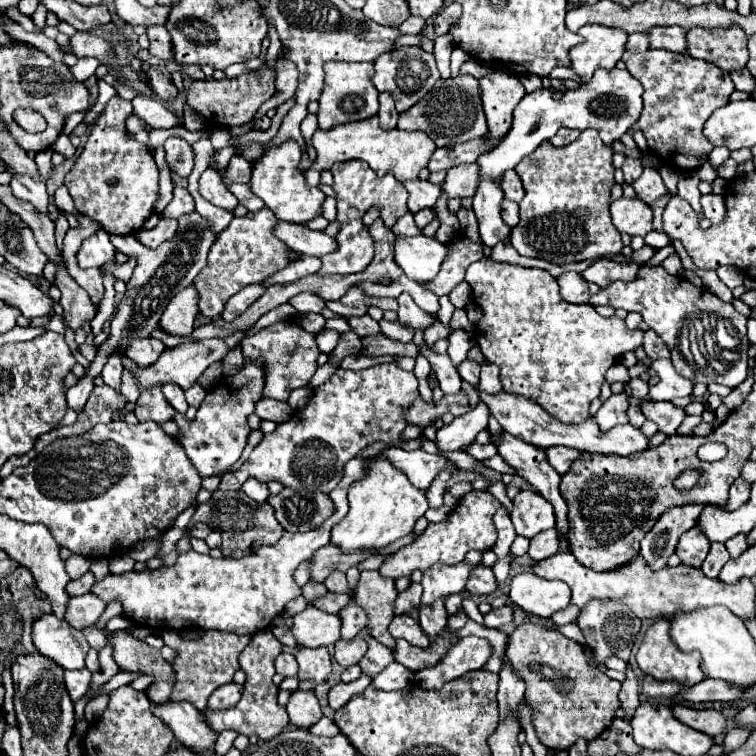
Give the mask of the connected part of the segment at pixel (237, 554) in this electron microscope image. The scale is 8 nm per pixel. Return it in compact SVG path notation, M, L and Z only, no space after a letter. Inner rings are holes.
M213 492L211 500L205 504L199 504L193 520L201 520L211 526L211 530L217 530L223 536L221 552L227 558L241 558L257 552L261 546L277 544L277 540L283 536L281 524L275 520L273 508L269 508L267 502L257 504L255 500L249 500L243 492Z

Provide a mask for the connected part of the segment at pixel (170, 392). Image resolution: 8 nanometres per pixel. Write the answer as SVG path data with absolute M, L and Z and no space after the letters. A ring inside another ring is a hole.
M165 384L165 386L163 386L163 394L165 394L167 402L169 402L177 412L181 412L181 414L187 412L189 406L187 406L187 402L185 402L183 388L177 388L177 386L173 386L173 384Z

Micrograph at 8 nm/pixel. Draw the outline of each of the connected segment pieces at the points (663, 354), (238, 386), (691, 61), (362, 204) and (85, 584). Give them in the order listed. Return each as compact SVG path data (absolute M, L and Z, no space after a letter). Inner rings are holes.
M645 330L643 348L645 348L645 352L647 352L647 356L649 356L651 360L657 360L657 358L669 358L669 350L667 350L665 342L663 342L653 330Z
M245 360L237 374L225 376L216 385L223 385L223 390L215 389L207 393L193 422L181 420L179 414L175 418L183 432L183 436L177 436L177 440L183 444L187 458L201 472L201 476L227 472L241 458L247 444L247 416L253 414L255 404L263 398L261 392L265 386L265 368L261 360Z
M647 50L641 54L625 52L623 62L645 90L645 108L635 128L639 128L647 138L649 150L661 158L669 158L667 162L679 170L697 170L703 166L713 150L713 144L703 136L703 124L717 108L729 102L729 96L735 90L729 74L705 60L667 50Z
M341 162L331 168L331 174L335 178L333 190L337 192L337 216L341 216L341 230L335 236L337 238L337 252L323 256L323 266L319 274L353 274L365 270L373 256L375 256L375 242L363 224L363 216L371 206L377 206L381 210L381 218L385 224L395 224L403 214L407 214L407 190L401 182L393 178L393 174L379 178L369 164L365 162Z
M87 572L87 574L83 574L81 578L71 580L71 582L69 582L69 588L65 588L65 590L69 592L69 596L83 596L83 594L87 594L87 592L91 590L93 582L95 582L93 574Z

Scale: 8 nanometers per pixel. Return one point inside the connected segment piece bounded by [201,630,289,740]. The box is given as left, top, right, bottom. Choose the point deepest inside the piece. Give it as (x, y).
(258, 713)

